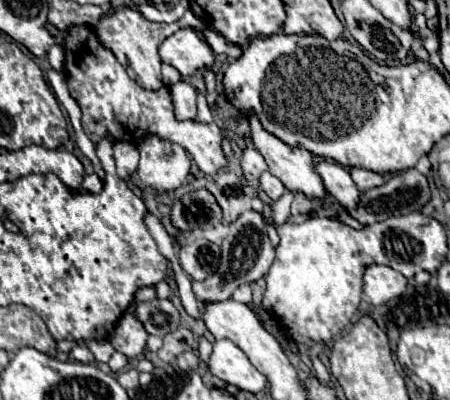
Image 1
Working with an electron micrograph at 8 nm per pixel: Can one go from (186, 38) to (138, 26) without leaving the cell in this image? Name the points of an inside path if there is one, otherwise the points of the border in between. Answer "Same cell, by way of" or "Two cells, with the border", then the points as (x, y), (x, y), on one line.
Two cells, with the border (162, 63), (158, 49), (160, 43), (165, 38), (173, 35), (178, 29), (186, 29), (186, 27), (191, 27), (191, 29), (199, 33)

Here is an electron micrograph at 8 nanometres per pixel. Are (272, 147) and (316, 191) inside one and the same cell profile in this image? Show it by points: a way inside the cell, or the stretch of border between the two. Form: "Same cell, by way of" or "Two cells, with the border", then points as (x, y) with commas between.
Same cell, by way of (282, 163)

